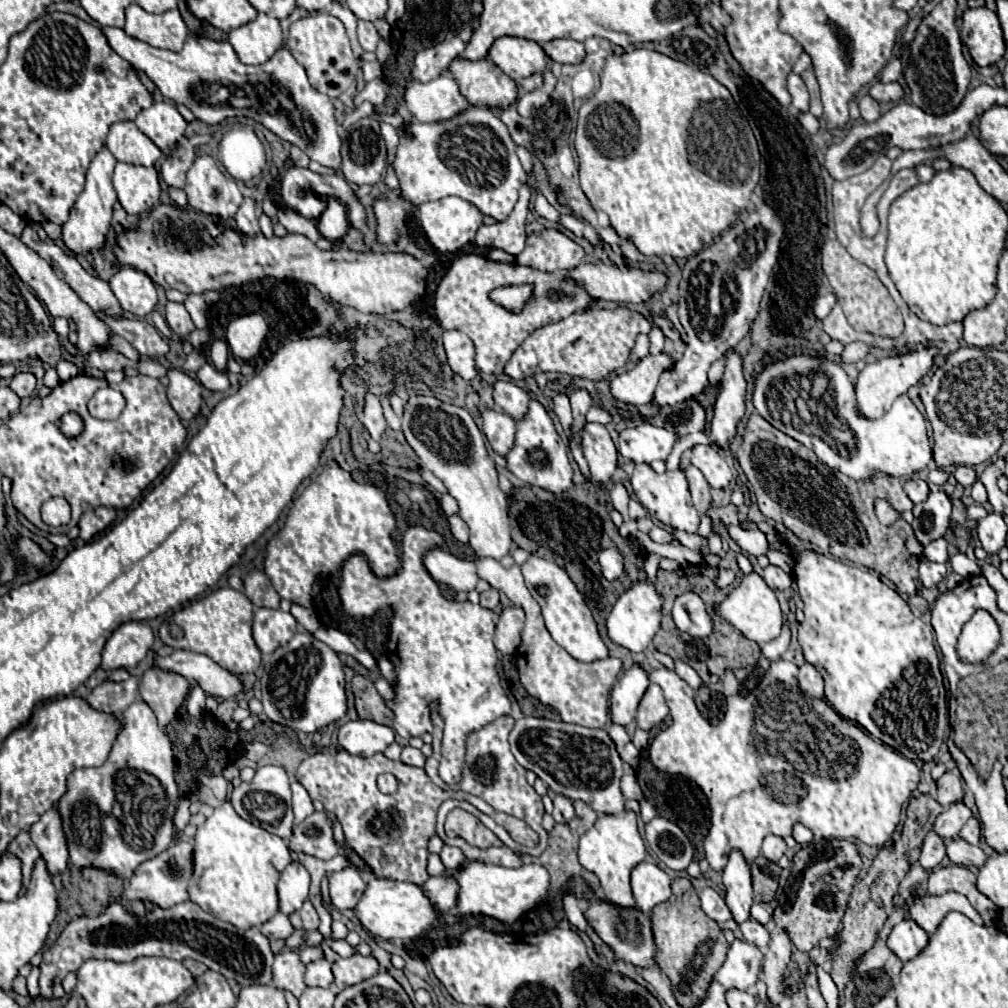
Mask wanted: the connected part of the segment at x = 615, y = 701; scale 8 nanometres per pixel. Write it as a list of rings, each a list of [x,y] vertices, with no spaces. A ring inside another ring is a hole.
[[[632,664],[632,668],[628,668],[624,676],[618,678],[616,686],[612,688],[612,710],[610,710],[610,718],[614,724],[628,726],[634,720],[638,702],[644,696],[648,684],[650,684],[648,670],[644,670],[640,664]]]

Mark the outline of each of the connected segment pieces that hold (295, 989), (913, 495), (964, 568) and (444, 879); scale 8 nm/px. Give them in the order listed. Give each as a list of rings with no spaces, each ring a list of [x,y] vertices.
[[[286,950],[286,952],[276,954],[274,966],[272,966],[274,986],[280,990],[290,990],[294,996],[300,996],[306,988],[304,970],[306,970],[306,966],[302,964],[298,952]]]
[[[908,478],[904,482],[904,490],[912,502],[924,502],[928,498],[928,484],[920,478]]]
[[[956,554],[950,560],[950,564],[952,564],[952,570],[958,572],[960,576],[964,576],[964,578],[974,576],[974,574],[980,574],[980,566],[974,560],[970,560],[968,556],[964,556],[964,554]]]
[[[448,874],[430,876],[422,888],[428,894],[428,898],[434,904],[437,912],[443,914],[453,911],[458,894],[458,882],[452,876],[448,876]]]

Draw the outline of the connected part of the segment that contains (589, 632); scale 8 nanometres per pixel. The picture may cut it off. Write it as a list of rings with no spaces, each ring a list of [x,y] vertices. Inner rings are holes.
[[[534,554],[528,556],[528,560],[520,566],[524,580],[526,580],[526,588],[532,592],[532,596],[538,600],[538,604],[542,606],[542,616],[546,620],[546,628],[552,634],[552,638],[566,648],[576,660],[582,662],[594,662],[600,658],[608,656],[608,648],[602,642],[596,622],[592,618],[590,608],[586,606],[582,594],[576,590],[574,582],[570,580],[570,576],[566,574],[566,570],[562,570],[558,564],[548,562],[544,558],[538,558]]]

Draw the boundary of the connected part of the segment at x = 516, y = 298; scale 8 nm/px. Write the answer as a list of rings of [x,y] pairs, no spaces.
[[[524,284],[524,286],[512,286],[512,288],[496,288],[490,296],[492,296],[492,300],[498,300],[504,308],[520,312],[522,306],[526,304],[526,300],[530,298],[530,292],[532,292],[532,288],[528,284]]]

